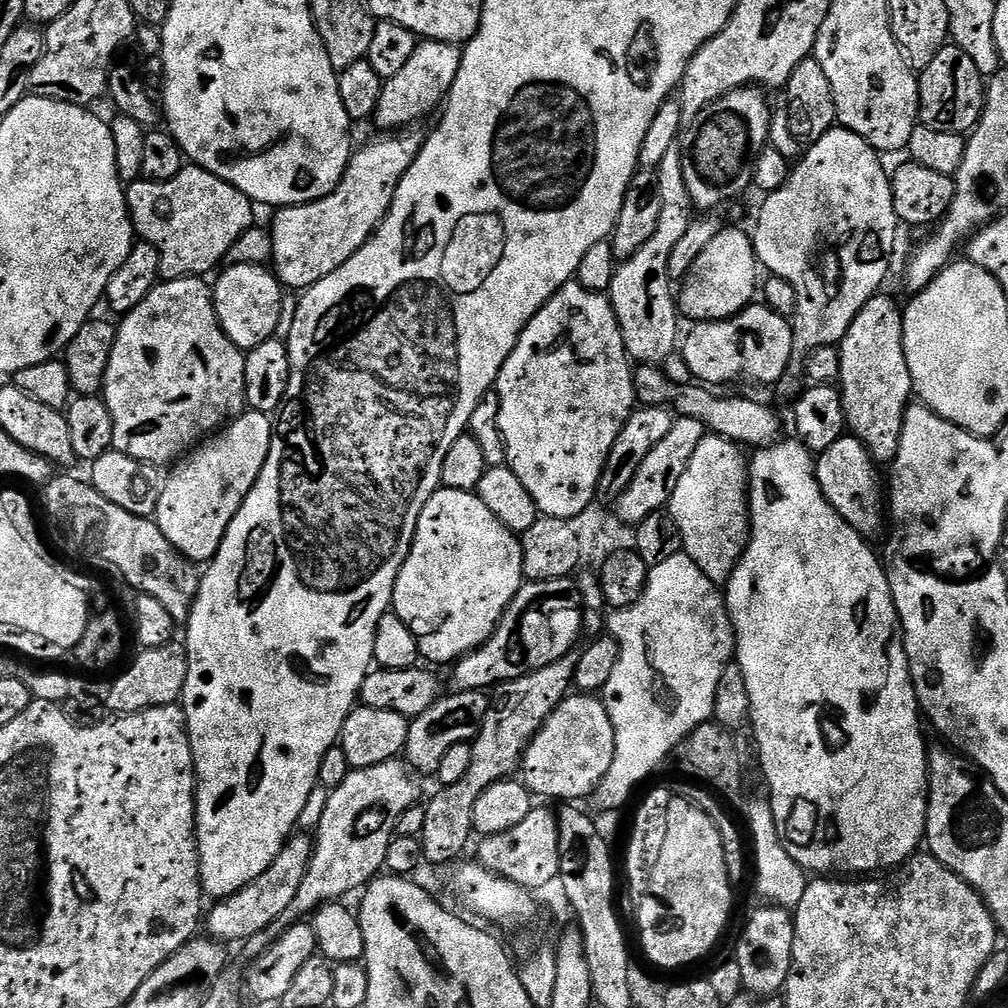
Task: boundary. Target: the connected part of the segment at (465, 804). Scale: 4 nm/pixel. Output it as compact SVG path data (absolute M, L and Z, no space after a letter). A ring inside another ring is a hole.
M573 650L558 658L558 662L542 666L542 670L503 681L491 689L486 718L475 740L471 741L472 753L466 774L462 774L458 782L443 785L439 789L441 792L424 808L424 828L418 839L425 861L448 864L451 860L461 859L459 856L463 854L468 839L474 836L474 802L478 802L486 786L494 786L494 782L509 779L515 773L512 771L521 767L524 752L540 727L547 722L550 714L554 714L565 696L573 691L574 670L578 666L579 657L580 652Z

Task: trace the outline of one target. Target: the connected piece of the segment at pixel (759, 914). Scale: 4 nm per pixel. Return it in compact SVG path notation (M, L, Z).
M762 906L744 924L744 937L736 944L734 963L741 971L741 986L749 997L776 998L788 981L794 954L794 916L787 908Z

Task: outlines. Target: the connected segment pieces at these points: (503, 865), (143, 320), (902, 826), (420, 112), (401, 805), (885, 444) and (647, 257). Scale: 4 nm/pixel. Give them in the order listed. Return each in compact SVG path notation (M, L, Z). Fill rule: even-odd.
M540 806L533 807L532 812L526 814L526 818L522 818L522 822L518 822L518 826L510 826L510 830L502 830L502 834L485 836L479 842L481 844L477 846L475 856L478 863L486 870L490 870L518 886L529 890L537 890L536 888L546 887L551 880L553 883L560 875L560 851L558 850L556 816L553 813L548 813L546 809L540 808Z
M187 276L157 283L134 310L123 313L121 320L124 321L119 321L116 329L114 350L110 350L110 360L106 362L102 389L102 399L114 420L115 451L144 464L171 465L197 442L245 412L246 356L222 330L214 292L207 279Z
M784 438L779 442L769 444L767 448L753 451L751 455L747 461L748 510L751 520L751 536L748 538L748 544L745 546L739 562L737 562L732 576L727 580L726 603L728 605L728 613L732 619L732 629L736 631L736 654L734 660L735 663L740 665L742 674L746 678L746 690L750 693L750 710L752 711L750 733L752 732L753 738L756 739L756 752L760 755L760 768L764 771L764 780L768 783L769 790L772 791L768 792L770 793L774 822L777 824L778 838L781 840L781 844L786 852L790 854L790 858L808 874L819 874L824 878L860 878L865 874L880 874L885 870L899 869L911 856L915 856L921 851L922 845L926 840L926 822L928 821L928 753L930 748L929 745L924 745L924 732L920 729L920 720L922 724L920 699L916 696L916 688L912 684L912 675L908 669L908 655L904 649L904 637L898 634L900 616L896 613L888 574L884 571L881 557L877 553L876 556L872 553L872 548L868 545L871 543L861 536L859 532L856 532L854 526L847 524L842 518L842 514L838 514L838 510L834 510L834 506L830 506L830 502L822 494L820 483L816 477L816 460L813 453L809 452L808 447L795 438L789 438L789 440Z
M421 39L417 43L414 54L402 71L394 74L394 78L384 80L382 98L378 98L374 124L380 130L399 130L419 125L432 111L445 103L449 90L454 86L454 78L458 78L458 66L462 66L463 51L457 45Z
M400 758L378 766L357 768L347 774L349 776L328 793L322 820L314 829L310 866L302 878L302 886L298 886L298 895L290 902L286 914L247 940L243 945L245 957L262 954L291 924L311 917L322 904L343 901L343 896L351 892L359 893L381 875L387 848L396 836L396 824L406 810L417 807L420 784L415 780L413 769Z
M884 295L872 296L862 306L858 318L850 322L850 330L846 330L838 345L842 362L838 387L844 403L844 423L880 466L891 465L901 452L904 411L914 396L910 366L906 366L904 353L904 313L901 305Z
M679 147L672 148L670 154L662 158L655 173L662 190L662 214L658 219L658 226L655 227L649 241L644 242L637 253L628 260L617 263L612 285L608 287L606 295L612 301L612 309L618 318L618 326L622 330L629 357L637 365L663 366L667 358L677 351L678 337L682 332L678 300L674 295L674 281L668 273L670 254L694 219L694 207L687 192L686 178L682 178Z

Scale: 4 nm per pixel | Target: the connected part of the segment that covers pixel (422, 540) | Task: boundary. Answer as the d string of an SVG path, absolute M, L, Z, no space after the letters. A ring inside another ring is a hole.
M441 486L430 502L426 502L418 518L410 554L396 579L391 611L410 626L425 661L451 665L475 648L481 648L491 638L505 610L525 582L520 536L502 526L475 492Z

